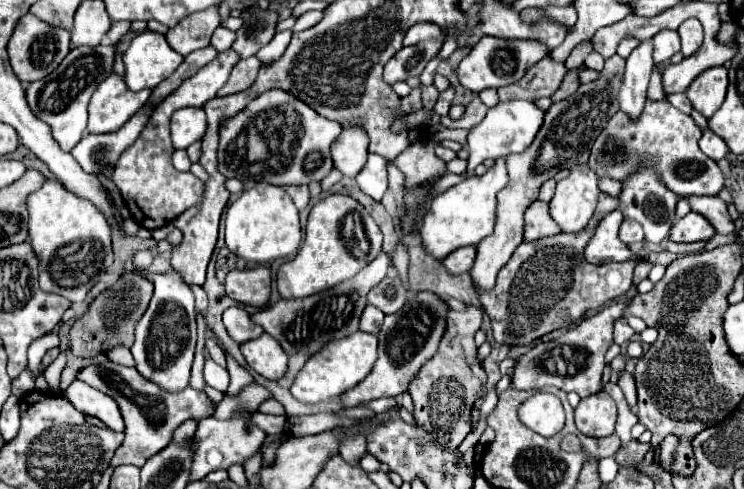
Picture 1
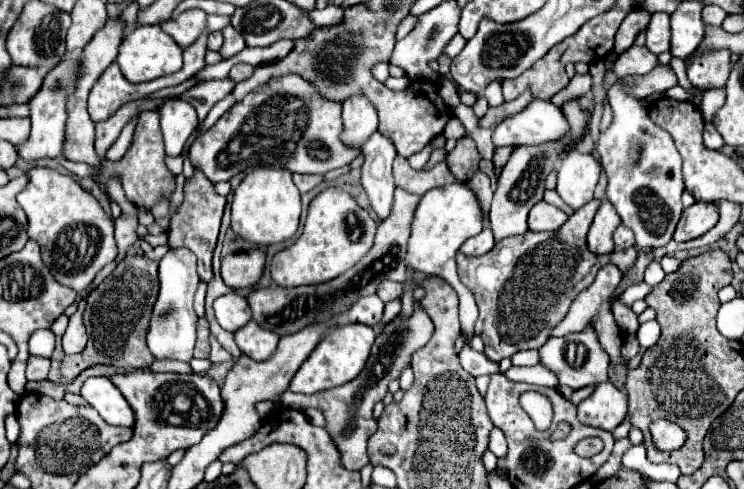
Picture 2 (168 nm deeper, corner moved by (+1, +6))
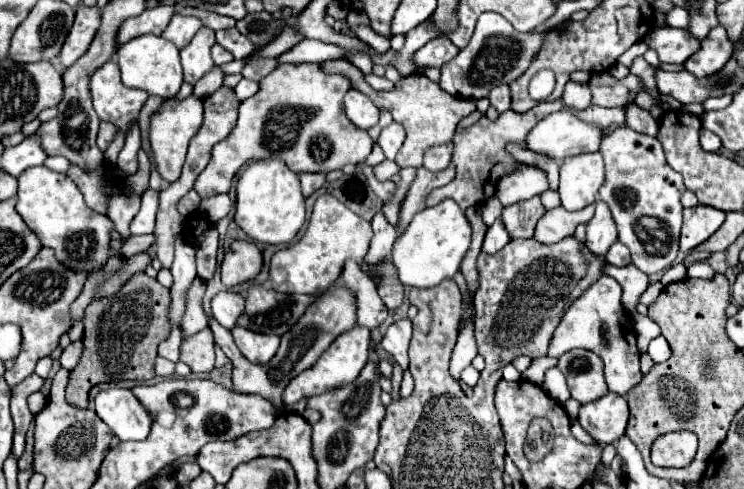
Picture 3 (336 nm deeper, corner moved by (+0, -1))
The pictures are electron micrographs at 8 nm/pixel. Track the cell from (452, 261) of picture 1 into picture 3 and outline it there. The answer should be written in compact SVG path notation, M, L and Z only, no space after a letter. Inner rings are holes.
M496 220L496 222L488 228L488 232L486 232L482 252L486 252L486 254L494 254L494 252L498 252L500 248L504 248L508 242L510 242L510 236L508 236L504 224L502 224L500 220Z

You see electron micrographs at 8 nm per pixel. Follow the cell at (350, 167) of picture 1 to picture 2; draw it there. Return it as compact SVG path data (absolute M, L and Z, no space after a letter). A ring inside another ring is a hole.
M353 95L343 101L343 141L361 147L377 131L377 109L363 95Z

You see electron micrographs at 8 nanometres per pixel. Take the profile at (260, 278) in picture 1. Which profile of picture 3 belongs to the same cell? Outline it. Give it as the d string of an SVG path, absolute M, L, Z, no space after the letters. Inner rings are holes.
M236 240L220 264L222 284L226 288L254 280L262 270L262 252L252 242Z

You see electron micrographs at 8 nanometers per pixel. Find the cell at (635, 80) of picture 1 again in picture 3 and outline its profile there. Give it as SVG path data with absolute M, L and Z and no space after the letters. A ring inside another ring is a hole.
M620 126L602 138L600 154L606 164L606 178L600 188L604 200L618 226L618 240L632 252L632 262L646 274L654 274L672 266L678 254L678 238L682 226L682 194L686 186L682 176L666 162L662 144L654 136L638 134L628 126Z

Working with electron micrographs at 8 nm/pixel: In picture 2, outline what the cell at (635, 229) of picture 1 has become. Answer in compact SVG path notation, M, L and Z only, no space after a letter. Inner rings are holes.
M623 225L617 227L617 231L613 233L613 243L615 243L615 249L633 247L633 245L635 245L635 241L633 241L633 231L631 231L631 229L625 229Z

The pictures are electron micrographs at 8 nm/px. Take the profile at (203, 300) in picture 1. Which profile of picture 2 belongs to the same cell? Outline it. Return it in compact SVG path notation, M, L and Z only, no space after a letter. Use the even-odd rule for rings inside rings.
M199 283L197 287L197 293L195 293L195 313L197 317L203 317L205 315L205 289L207 289L207 283Z

